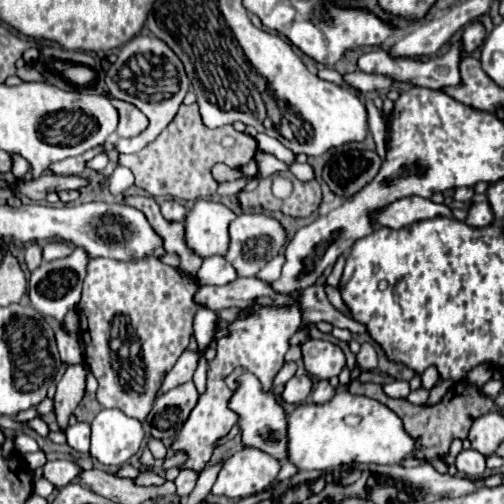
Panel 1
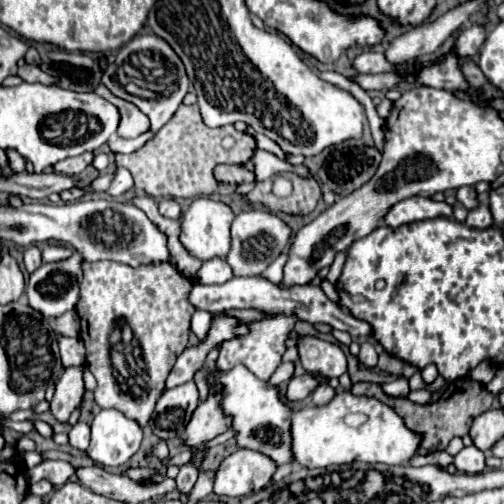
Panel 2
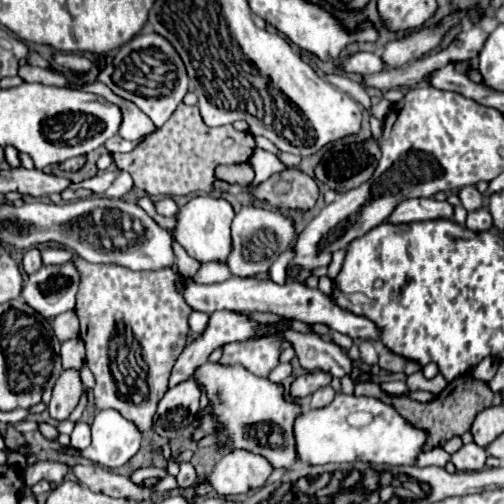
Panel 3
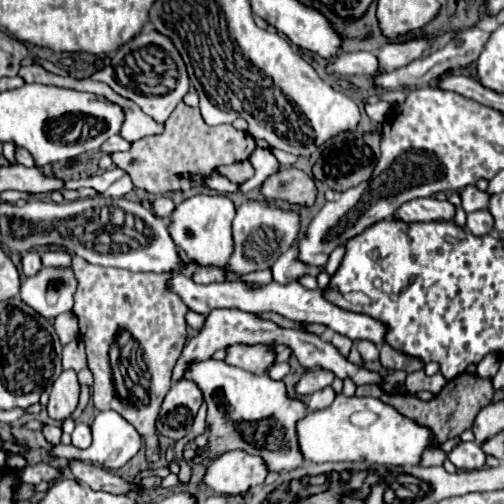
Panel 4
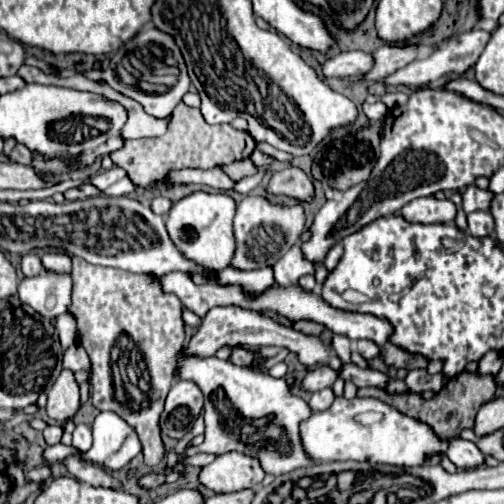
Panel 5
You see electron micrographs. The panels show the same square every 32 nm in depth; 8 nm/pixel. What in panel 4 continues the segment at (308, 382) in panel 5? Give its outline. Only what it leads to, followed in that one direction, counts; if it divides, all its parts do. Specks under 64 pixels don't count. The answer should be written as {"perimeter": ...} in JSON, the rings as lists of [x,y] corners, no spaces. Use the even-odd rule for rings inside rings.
{"perimeter":[[[322,368],[308,370],[308,372],[298,380],[298,384],[294,386],[294,390],[296,390],[296,394],[300,394],[300,396],[304,396],[304,394],[314,394],[316,390],[330,386],[332,380],[334,380],[334,376],[332,376],[332,372],[328,372],[328,370],[322,370]]]}

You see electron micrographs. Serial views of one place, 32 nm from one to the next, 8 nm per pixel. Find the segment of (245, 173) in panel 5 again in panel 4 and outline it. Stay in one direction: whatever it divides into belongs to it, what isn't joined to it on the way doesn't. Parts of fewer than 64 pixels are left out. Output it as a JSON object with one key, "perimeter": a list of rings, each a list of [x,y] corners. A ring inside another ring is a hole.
{"perimeter":[[[244,160],[244,162],[230,164],[230,166],[220,166],[218,174],[228,178],[230,182],[242,184],[242,182],[246,182],[246,180],[250,180],[254,176],[254,168],[252,168],[252,164],[248,160]]]}

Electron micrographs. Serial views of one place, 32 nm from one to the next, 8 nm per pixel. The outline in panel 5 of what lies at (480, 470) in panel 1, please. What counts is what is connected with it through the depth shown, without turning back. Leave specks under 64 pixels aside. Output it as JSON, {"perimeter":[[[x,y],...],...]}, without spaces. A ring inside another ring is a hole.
{"perimeter":[[[452,438],[450,440],[450,448],[446,452],[446,456],[456,464],[456,468],[460,470],[470,470],[470,468],[478,468],[484,464],[484,454],[480,452],[480,448],[474,442],[466,442],[462,438]]]}

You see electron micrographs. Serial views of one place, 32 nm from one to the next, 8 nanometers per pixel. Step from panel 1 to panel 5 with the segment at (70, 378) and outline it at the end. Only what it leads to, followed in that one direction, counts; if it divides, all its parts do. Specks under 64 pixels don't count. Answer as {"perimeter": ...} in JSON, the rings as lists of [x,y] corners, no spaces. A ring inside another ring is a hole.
{"perimeter":[[[62,370],[58,380],[48,392],[48,416],[58,422],[66,422],[76,414],[80,406],[80,392],[78,392],[78,382],[74,378],[72,370]]]}

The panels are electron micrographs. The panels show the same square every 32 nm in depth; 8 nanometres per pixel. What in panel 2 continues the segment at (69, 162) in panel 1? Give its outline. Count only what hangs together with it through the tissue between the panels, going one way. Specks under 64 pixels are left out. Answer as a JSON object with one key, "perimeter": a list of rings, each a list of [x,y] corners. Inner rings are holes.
{"perimeter":[[[84,152],[76,158],[66,158],[62,162],[56,162],[54,164],[54,172],[58,174],[66,174],[66,176],[74,176],[74,174],[80,174],[94,158],[94,152]]]}

